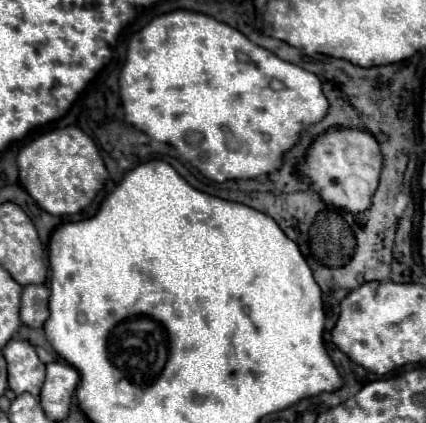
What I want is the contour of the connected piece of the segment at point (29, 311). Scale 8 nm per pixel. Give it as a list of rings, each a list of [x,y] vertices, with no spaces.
[[[25,286],[21,296],[21,320],[31,328],[41,328],[49,318],[49,288]]]

